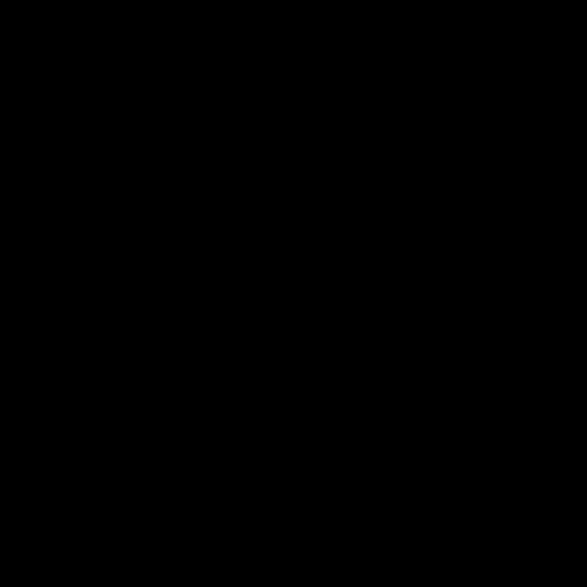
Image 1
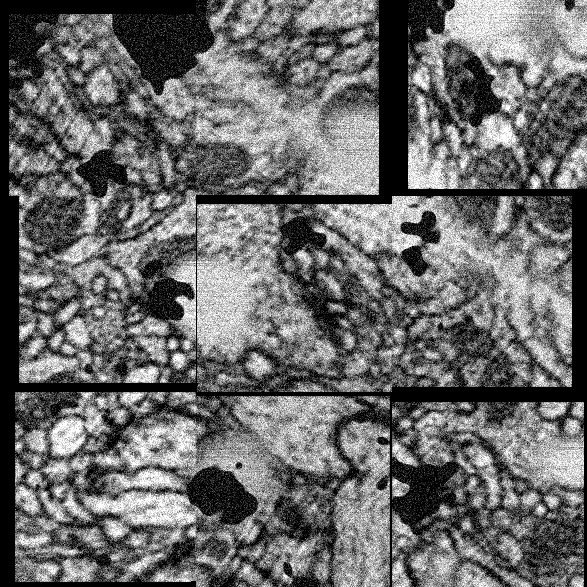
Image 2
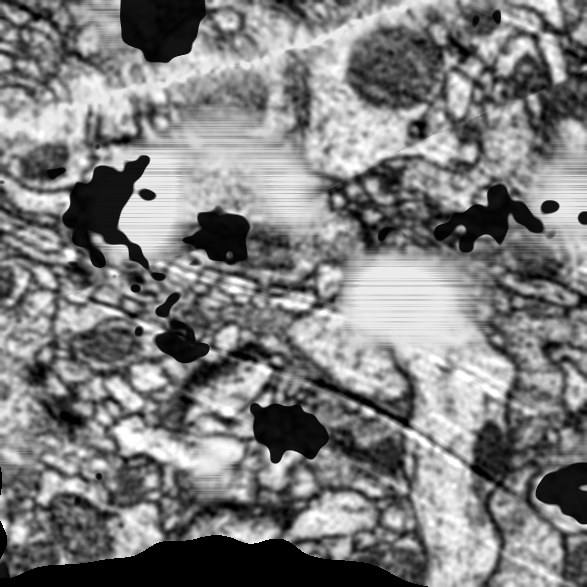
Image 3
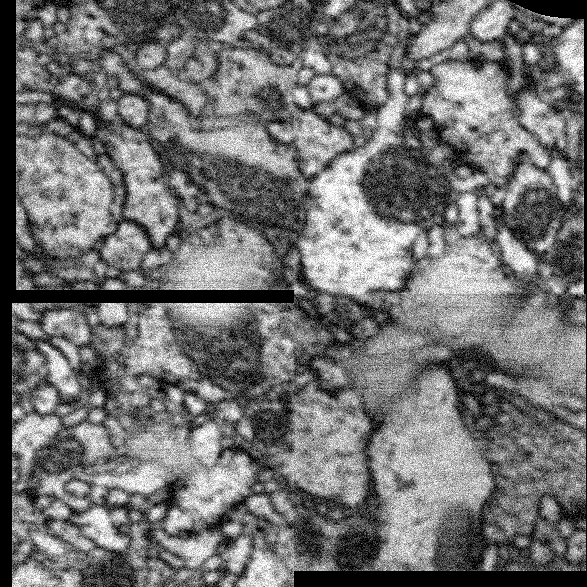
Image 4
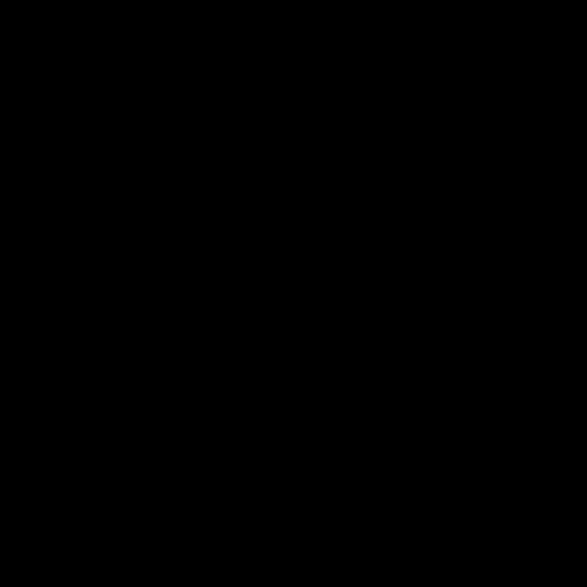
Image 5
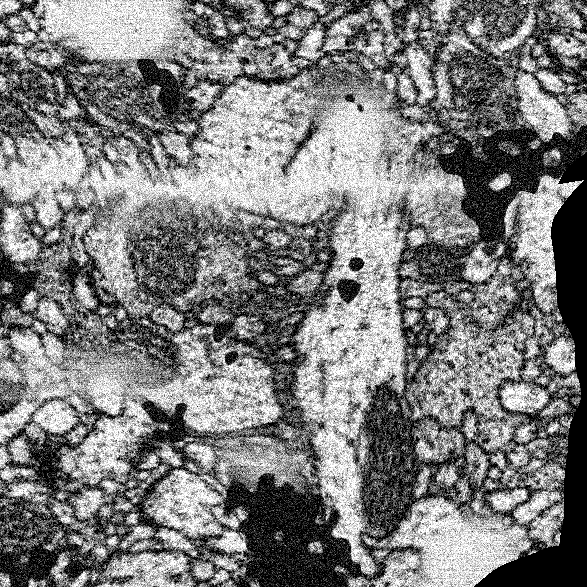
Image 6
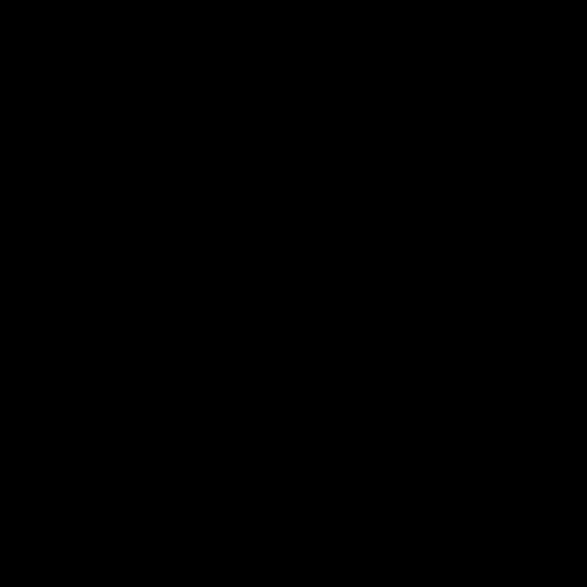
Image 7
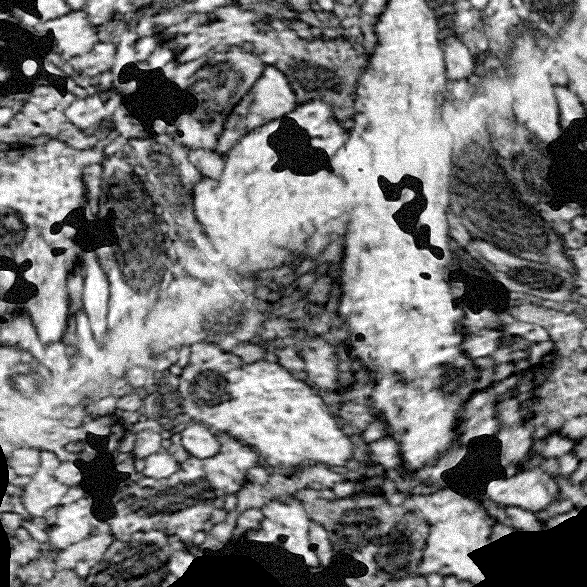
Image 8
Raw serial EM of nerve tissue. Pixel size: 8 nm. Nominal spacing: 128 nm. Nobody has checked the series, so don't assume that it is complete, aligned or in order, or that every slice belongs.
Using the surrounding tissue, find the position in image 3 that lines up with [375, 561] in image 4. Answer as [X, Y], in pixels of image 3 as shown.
[408, 457]

